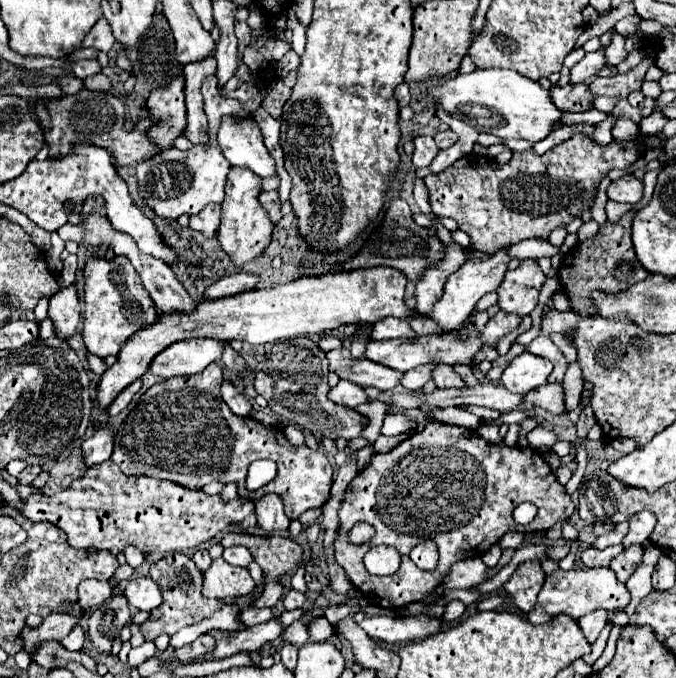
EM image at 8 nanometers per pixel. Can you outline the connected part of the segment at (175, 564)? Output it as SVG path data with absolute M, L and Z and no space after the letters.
M186 554L166 556L150 566L150 578L162 588L162 604L150 612L150 618L140 626L140 632L146 640L156 640L160 634L176 634L184 626L192 626L212 616L224 606L222 600L208 600L202 596L202 572L194 560Z

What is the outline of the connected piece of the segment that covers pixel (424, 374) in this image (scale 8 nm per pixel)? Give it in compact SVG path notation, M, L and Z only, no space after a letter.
M424 364L424 366L418 366L410 372L404 374L402 378L402 386L406 390L416 390L416 388L422 388L428 380L432 380L432 372L434 372L434 364Z

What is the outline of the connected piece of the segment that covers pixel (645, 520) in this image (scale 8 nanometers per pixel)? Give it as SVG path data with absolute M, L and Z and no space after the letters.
M638 512L634 514L630 520L630 532L626 534L626 538L622 540L622 546L630 546L630 544L642 544L654 530L656 526L656 516L652 512Z

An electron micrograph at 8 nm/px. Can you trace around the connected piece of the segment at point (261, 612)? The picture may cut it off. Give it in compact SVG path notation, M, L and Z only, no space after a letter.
M252 604L246 606L240 614L240 622L246 624L248 628L250 626L256 626L256 624L262 624L266 620L272 620L274 614L272 614L272 608L254 608Z

